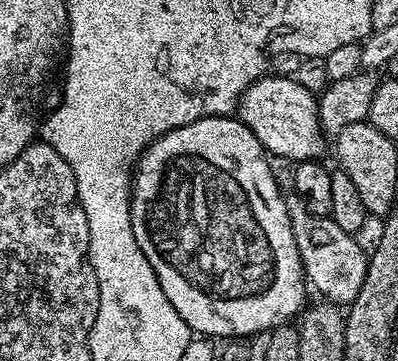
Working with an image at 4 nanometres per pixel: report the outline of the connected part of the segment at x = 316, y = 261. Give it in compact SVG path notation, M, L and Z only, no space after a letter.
M288 193L285 203L288 216L291 217L296 247L299 248L301 265L305 270L308 283L312 287L314 285L316 290L323 295L320 297L331 304L352 305L352 302L358 298L369 271L368 253L364 245L354 235L344 232L339 224L335 224L333 218L309 214L297 193Z

